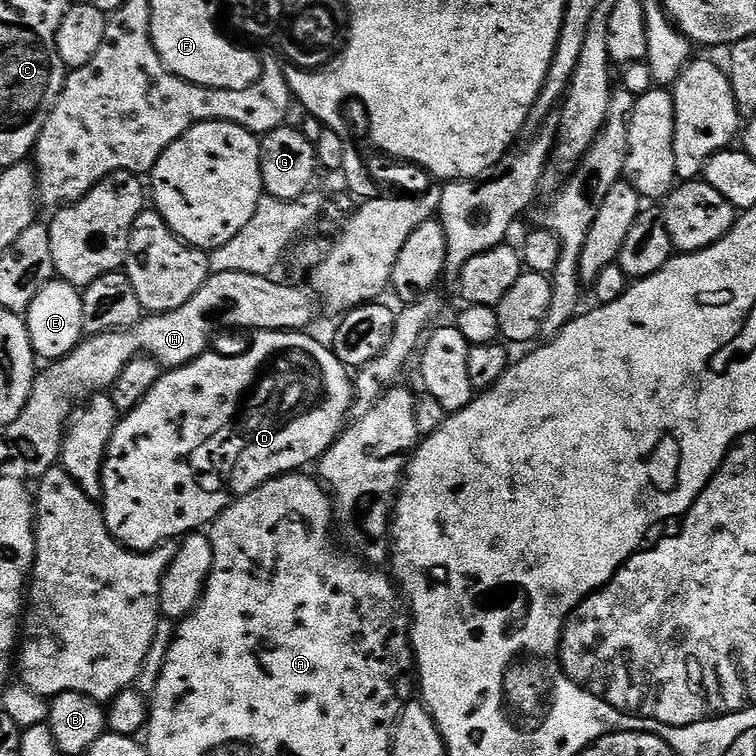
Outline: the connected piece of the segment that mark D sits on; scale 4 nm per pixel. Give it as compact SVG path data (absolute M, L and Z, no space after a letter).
M304 330L294 332L256 332L253 335L252 345L245 352L237 356L219 356L215 350L209 350L196 360L184 364L181 368L167 369L157 382L134 406L134 410L123 413L122 419L117 423L114 434L110 438L108 454L104 458L104 494L102 497L102 511L104 521L119 544L123 544L132 552L148 552L152 548L159 548L161 544L183 538L189 532L203 529L211 525L212 521L224 509L229 508L234 500L250 494L258 486L276 476L295 473L304 470L308 463L319 461L324 452L345 427L349 417L352 401L354 399L354 380L349 369L332 352L327 343L319 344L309 333Z

